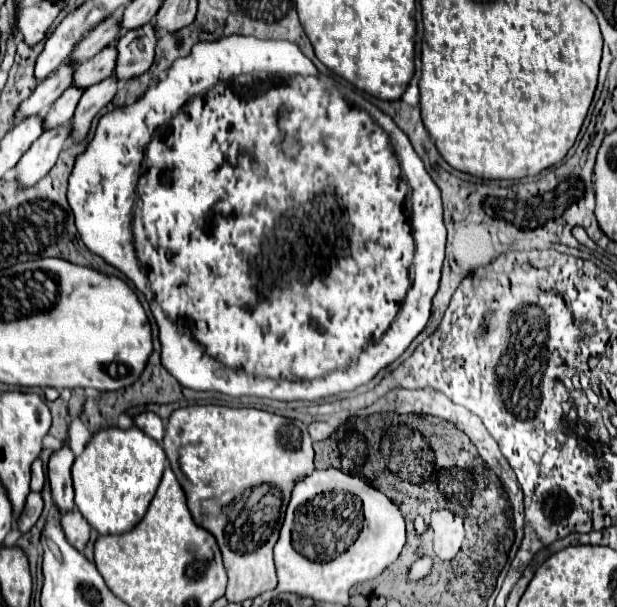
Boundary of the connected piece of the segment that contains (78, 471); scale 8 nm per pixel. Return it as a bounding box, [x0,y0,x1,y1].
[73,428,167,534]

